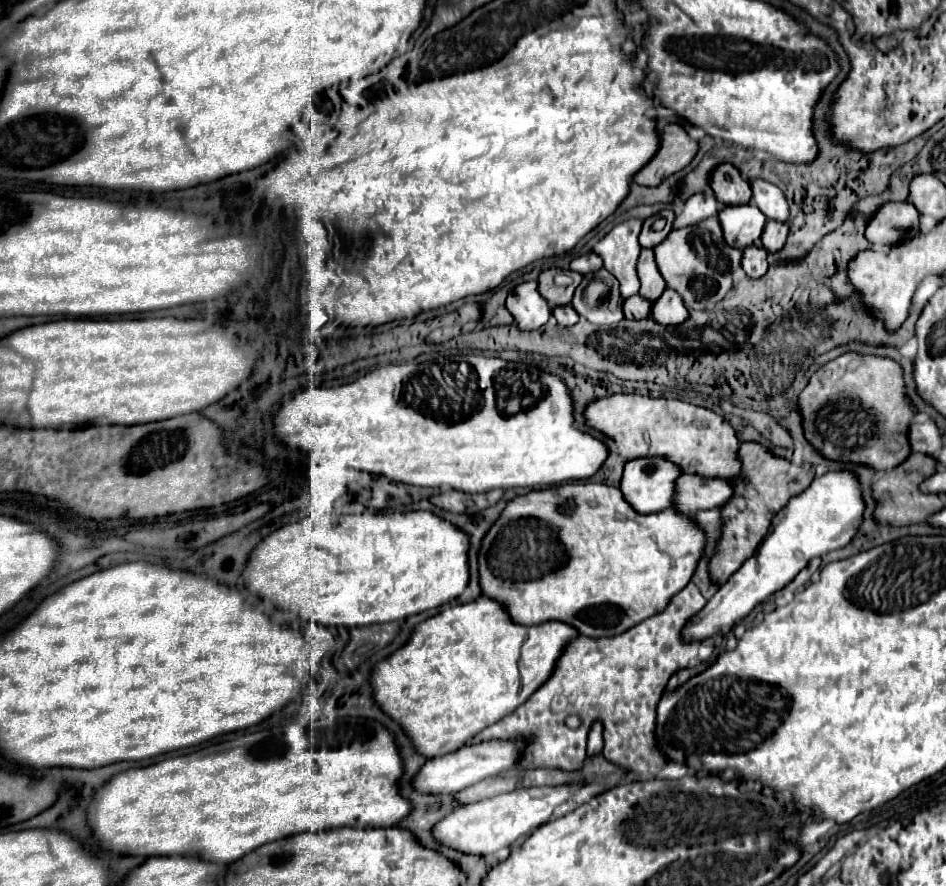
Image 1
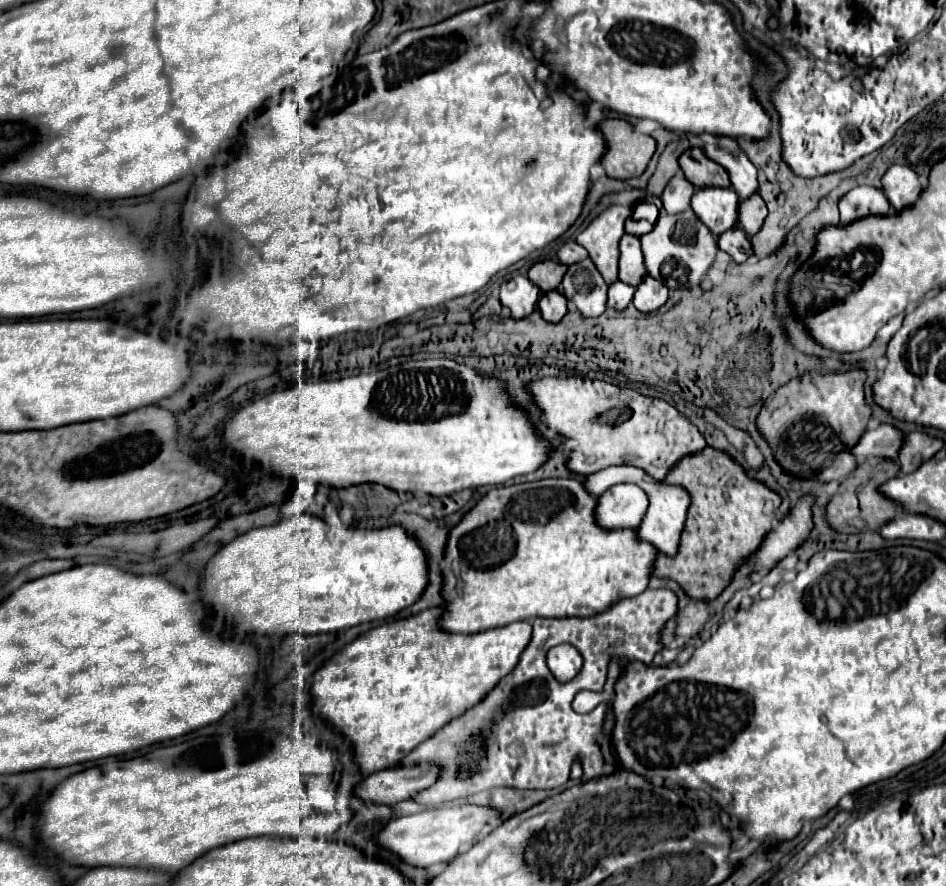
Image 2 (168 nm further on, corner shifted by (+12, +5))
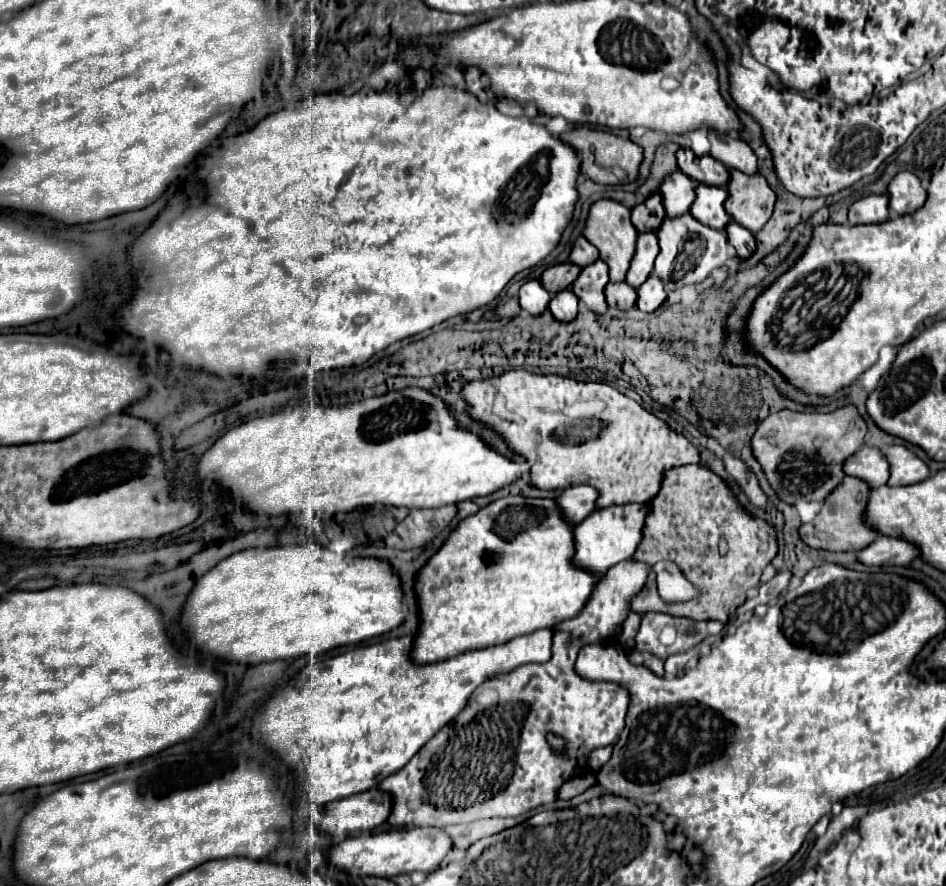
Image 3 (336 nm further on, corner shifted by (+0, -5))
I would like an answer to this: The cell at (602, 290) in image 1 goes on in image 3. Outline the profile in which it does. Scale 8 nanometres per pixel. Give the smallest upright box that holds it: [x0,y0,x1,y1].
[571,259,609,315]

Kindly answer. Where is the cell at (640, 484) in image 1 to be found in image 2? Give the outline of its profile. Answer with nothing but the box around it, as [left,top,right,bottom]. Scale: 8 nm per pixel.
[595,483,649,531]

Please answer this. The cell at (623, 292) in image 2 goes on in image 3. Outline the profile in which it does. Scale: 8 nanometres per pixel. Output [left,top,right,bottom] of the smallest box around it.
[605,283,637,311]

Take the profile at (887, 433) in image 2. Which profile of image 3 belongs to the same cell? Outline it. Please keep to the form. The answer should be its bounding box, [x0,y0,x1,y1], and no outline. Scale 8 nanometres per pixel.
[845,445,889,487]

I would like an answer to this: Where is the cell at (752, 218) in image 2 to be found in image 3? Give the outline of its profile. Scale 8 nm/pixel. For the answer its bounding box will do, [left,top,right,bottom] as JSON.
[727,171,775,235]

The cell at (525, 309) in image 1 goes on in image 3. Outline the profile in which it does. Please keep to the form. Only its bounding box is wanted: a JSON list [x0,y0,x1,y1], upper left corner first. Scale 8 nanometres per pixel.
[519,279,551,317]

